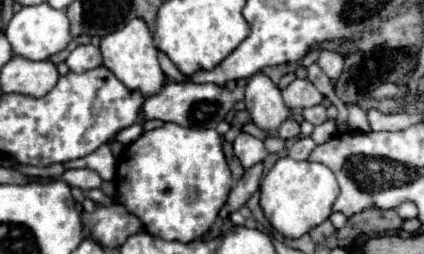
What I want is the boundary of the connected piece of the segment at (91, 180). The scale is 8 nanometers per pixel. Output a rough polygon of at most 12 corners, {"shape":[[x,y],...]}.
{"shape":[[65,170],[55,180],[91,190],[101,186],[95,170]]}

